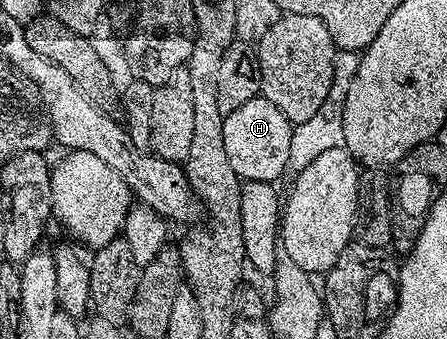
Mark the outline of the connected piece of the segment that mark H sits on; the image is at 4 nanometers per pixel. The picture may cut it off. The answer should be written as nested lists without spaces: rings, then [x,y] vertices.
[[[262,95],[249,99],[237,107],[237,111],[226,114],[223,118],[225,131],[225,156],[229,158],[229,167],[238,175],[240,182],[270,181],[278,182],[282,173],[288,172],[289,139],[291,138],[292,124],[269,99]]]

